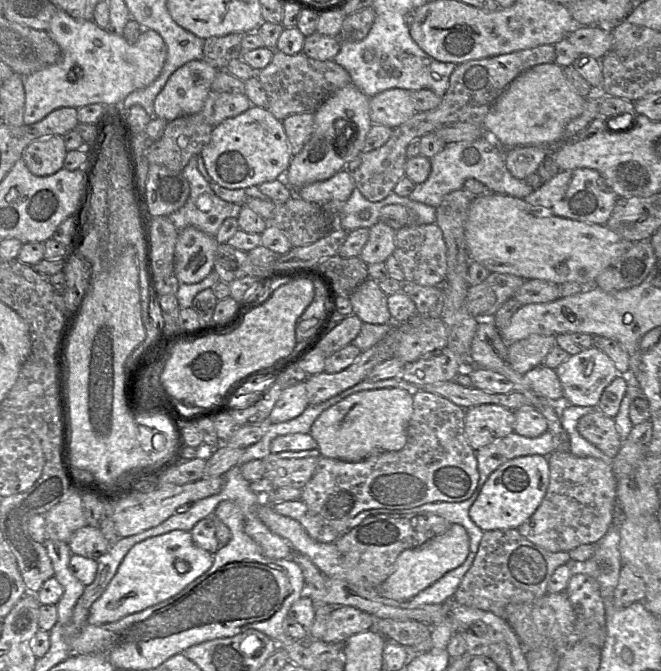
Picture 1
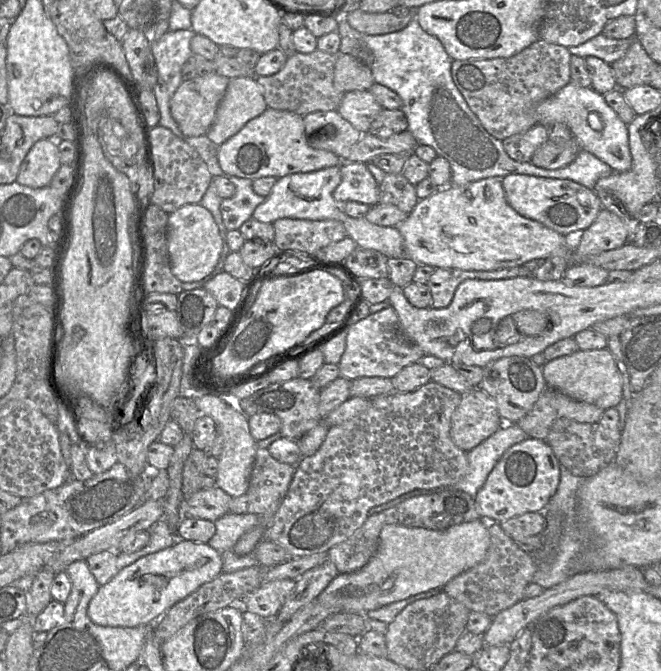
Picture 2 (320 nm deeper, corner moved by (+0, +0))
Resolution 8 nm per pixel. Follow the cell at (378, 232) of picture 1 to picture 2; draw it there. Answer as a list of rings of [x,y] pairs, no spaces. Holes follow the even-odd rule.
[[[386,173],[379,185],[379,203],[393,204],[405,213],[410,213],[416,206],[415,186],[401,174]]]

